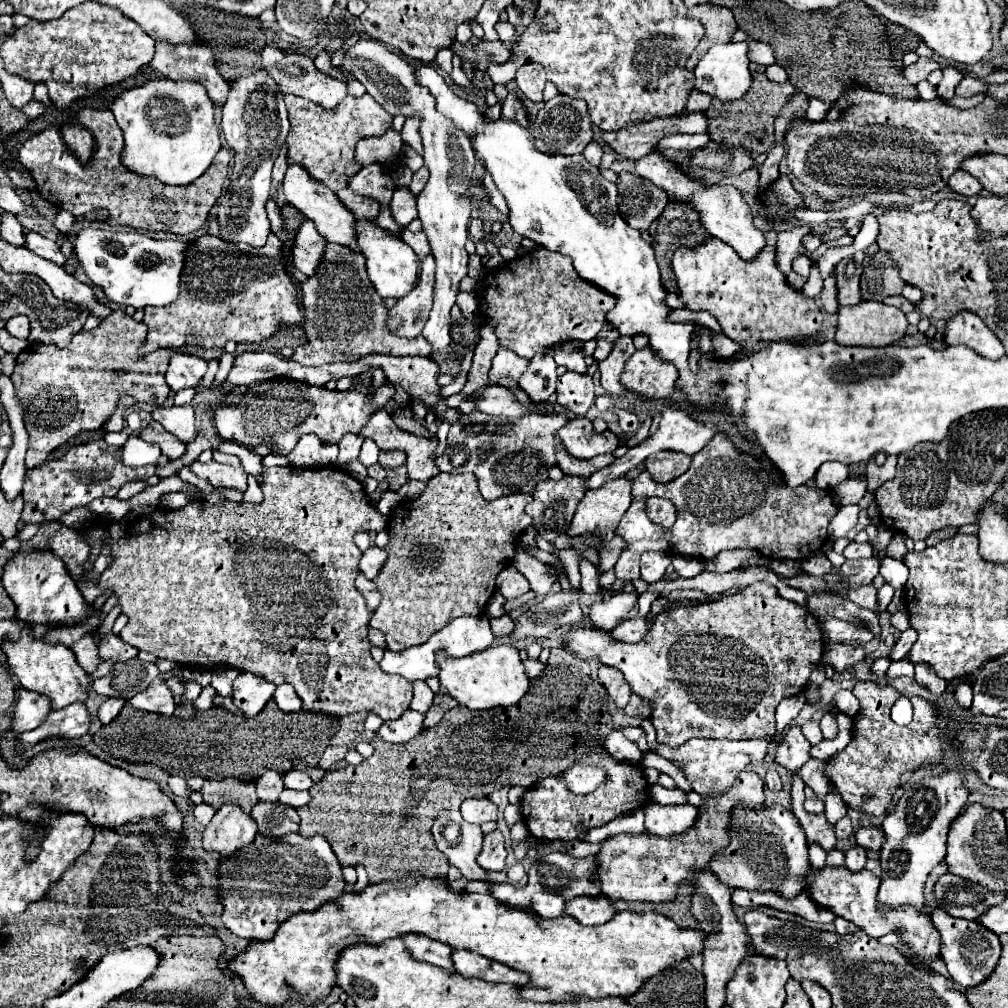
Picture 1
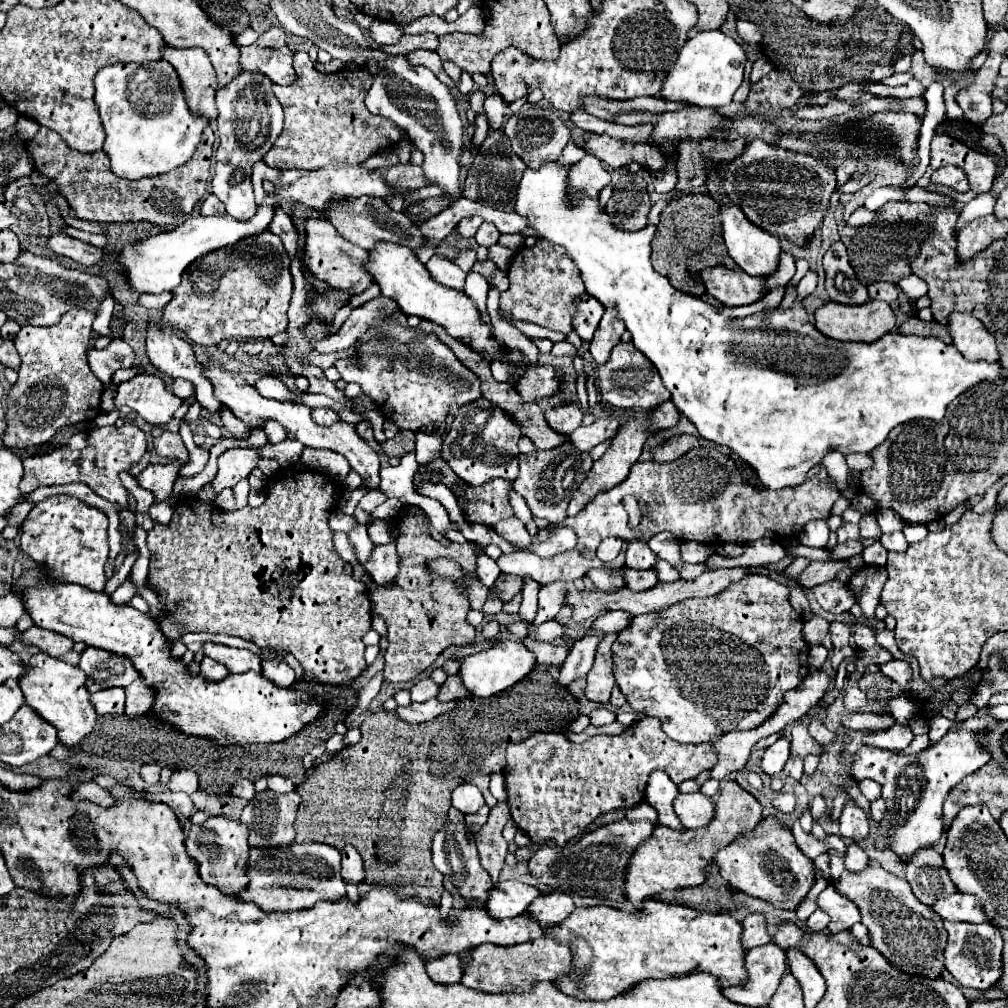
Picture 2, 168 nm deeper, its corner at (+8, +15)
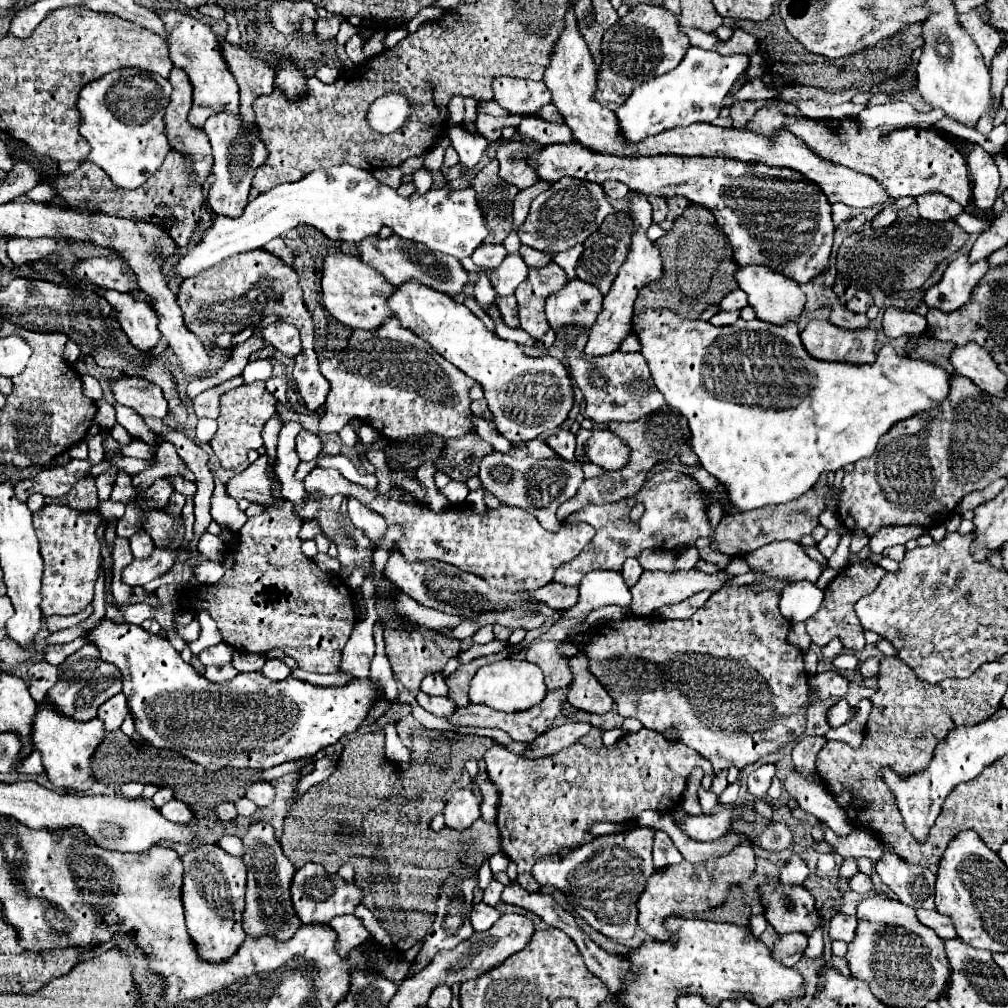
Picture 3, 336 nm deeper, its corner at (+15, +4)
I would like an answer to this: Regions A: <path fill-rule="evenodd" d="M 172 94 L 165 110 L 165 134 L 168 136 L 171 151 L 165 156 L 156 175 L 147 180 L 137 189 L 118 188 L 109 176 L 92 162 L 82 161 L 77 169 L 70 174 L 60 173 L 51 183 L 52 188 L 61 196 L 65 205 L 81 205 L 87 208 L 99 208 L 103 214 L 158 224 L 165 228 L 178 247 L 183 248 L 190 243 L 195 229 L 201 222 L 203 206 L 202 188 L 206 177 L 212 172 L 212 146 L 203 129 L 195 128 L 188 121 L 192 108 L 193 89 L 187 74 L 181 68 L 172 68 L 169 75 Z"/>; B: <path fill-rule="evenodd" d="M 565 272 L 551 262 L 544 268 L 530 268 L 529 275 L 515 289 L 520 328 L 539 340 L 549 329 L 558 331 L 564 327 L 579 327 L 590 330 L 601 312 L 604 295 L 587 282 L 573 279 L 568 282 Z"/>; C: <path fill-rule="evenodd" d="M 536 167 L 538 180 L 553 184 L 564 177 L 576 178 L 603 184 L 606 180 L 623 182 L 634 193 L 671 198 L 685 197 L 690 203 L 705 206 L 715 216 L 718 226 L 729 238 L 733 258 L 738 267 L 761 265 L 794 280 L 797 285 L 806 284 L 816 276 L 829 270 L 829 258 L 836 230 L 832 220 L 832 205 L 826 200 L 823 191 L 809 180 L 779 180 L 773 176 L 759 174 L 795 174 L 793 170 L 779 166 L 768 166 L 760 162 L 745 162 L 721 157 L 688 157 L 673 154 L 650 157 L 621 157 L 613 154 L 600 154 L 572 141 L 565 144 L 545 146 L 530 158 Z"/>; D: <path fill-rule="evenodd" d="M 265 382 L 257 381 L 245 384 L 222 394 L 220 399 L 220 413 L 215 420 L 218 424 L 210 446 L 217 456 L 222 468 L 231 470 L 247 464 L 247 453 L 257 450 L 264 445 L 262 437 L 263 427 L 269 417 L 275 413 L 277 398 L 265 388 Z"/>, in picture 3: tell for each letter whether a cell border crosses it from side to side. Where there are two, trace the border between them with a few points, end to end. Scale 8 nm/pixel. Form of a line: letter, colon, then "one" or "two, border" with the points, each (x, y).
A: two, border (171, 151), (179, 151), (189, 159), (191, 165), (187, 183), (200, 187)
B: two, border (568, 283), (544, 301), (544, 314), (550, 328)
C: one
D: one

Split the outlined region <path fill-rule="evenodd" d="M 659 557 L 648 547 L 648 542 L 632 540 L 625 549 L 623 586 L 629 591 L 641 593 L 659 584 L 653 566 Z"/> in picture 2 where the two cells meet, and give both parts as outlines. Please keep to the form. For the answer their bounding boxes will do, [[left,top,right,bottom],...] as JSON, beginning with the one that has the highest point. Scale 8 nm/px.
[[625,540,659,570],[623,567,659,593]]

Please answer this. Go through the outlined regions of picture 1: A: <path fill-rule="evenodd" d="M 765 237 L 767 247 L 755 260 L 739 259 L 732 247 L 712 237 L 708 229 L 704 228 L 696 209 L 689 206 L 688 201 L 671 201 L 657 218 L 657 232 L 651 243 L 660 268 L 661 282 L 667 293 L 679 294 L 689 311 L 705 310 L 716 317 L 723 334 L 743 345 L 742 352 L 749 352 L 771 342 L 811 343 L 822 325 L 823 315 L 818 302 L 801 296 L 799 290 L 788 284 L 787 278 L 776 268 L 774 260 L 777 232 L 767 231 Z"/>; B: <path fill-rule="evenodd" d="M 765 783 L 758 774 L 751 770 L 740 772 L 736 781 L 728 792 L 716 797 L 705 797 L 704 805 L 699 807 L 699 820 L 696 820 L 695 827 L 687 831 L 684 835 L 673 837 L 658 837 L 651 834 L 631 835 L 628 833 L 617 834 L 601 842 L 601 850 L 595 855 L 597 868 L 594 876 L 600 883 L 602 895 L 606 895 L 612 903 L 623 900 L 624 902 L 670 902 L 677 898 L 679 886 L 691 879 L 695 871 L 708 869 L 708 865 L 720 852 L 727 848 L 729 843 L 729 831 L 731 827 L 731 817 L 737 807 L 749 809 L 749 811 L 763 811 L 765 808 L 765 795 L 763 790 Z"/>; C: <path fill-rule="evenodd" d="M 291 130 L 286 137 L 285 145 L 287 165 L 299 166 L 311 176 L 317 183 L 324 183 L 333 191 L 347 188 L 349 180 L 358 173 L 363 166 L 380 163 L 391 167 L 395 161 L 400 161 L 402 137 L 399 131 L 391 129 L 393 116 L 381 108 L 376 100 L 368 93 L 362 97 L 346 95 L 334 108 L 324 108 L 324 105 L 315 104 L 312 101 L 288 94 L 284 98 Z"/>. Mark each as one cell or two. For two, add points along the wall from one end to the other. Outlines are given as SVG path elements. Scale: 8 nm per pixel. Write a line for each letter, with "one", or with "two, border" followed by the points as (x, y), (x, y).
A: two, border (712, 238), (696, 247), (679, 247), (673, 253), (670, 263), (679, 293)
B: one
C: two, border (390, 129), (388, 128), (379, 136), (363, 138), (356, 144), (354, 158), (362, 167)

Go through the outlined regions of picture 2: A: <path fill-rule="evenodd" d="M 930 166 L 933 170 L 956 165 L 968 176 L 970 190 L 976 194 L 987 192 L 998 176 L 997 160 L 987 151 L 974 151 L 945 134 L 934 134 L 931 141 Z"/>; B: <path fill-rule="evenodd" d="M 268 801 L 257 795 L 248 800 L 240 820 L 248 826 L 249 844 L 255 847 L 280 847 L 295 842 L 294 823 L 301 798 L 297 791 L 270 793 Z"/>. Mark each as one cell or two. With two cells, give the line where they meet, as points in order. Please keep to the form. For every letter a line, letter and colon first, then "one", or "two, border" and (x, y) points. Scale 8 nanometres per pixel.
A: one
B: one

